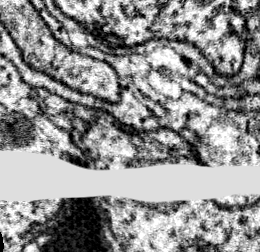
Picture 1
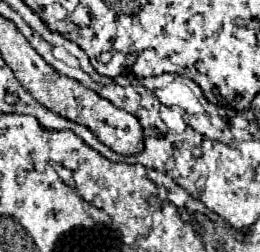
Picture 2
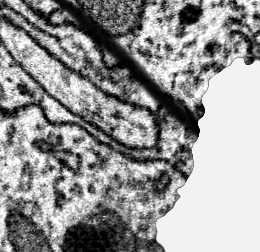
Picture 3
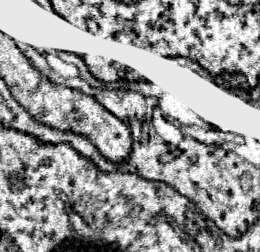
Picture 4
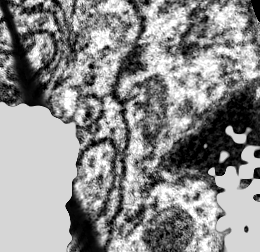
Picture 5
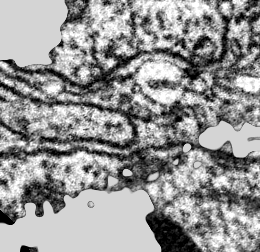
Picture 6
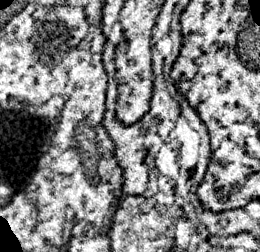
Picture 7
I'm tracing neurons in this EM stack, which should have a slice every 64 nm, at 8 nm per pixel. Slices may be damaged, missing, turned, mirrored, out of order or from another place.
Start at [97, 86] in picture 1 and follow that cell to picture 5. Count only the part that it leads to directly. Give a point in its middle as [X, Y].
[95, 173]

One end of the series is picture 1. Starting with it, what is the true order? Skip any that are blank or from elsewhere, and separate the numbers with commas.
1, 5, 7, 6, 4, 2, 3

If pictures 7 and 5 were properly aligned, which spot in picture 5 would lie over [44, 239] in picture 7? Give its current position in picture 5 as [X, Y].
[226, 36]

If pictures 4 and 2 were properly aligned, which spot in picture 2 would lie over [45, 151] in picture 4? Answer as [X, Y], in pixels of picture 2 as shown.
[52, 132]

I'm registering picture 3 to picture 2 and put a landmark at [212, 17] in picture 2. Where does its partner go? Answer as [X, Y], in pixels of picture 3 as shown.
[206, 26]

